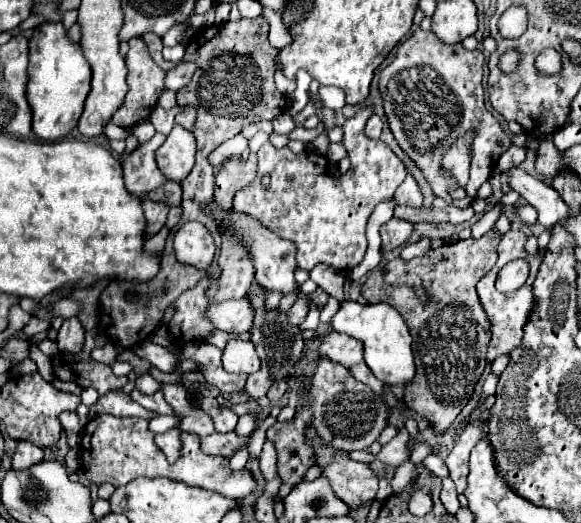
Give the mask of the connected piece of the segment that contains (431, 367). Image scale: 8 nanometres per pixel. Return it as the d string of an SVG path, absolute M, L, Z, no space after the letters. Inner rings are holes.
M488 231L480 239L470 237L466 241L448 243L410 261L396 257L384 263L384 267L370 271L362 285L362 295L368 303L390 303L404 317L414 337L416 363L416 377L404 387L404 403L414 413L430 419L436 433L444 433L452 425L474 393L474 385L486 367L490 323L480 307L476 283L494 267L498 239L500 233ZM414 285L424 285L434 293L432 305L422 307Z

